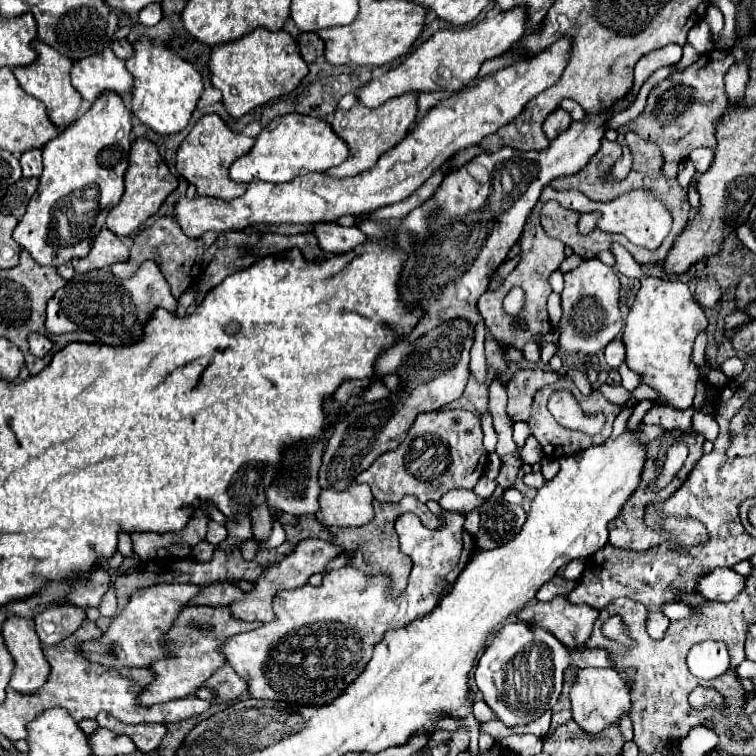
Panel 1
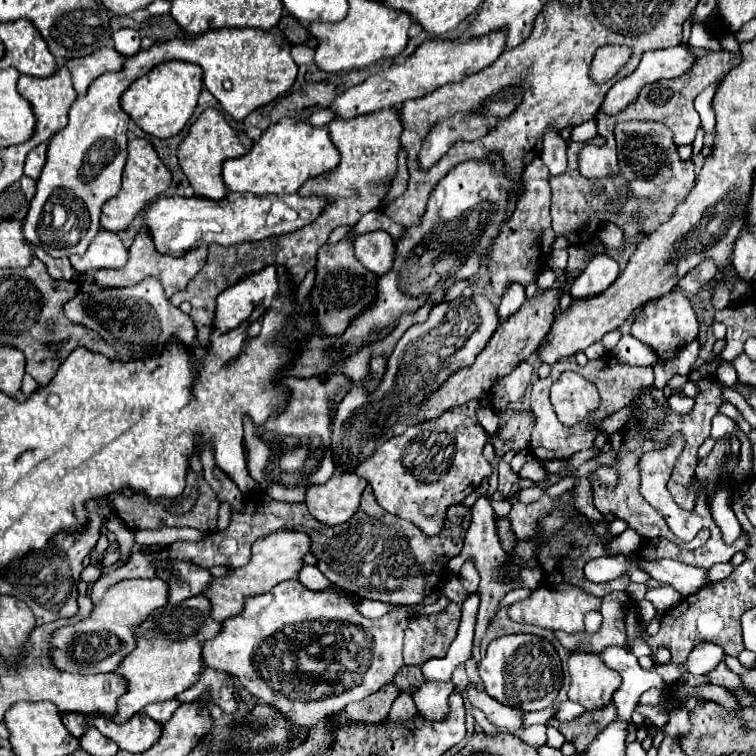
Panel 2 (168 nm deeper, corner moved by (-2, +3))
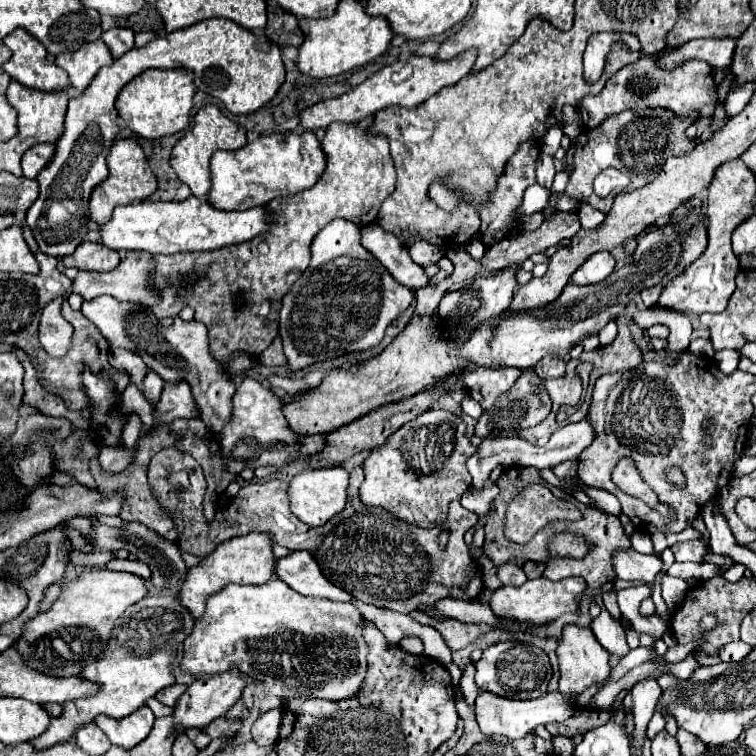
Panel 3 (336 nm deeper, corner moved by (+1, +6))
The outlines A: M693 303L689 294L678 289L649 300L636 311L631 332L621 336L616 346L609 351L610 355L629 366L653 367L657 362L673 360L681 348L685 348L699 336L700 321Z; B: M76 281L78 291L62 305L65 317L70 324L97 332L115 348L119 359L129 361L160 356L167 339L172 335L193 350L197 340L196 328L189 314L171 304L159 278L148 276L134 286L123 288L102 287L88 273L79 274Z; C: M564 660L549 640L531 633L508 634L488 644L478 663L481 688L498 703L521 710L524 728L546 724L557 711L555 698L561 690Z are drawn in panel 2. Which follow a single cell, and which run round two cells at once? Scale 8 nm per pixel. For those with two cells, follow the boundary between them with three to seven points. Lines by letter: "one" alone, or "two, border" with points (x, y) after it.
A: two, border (629, 333), (645, 343), (660, 360)
B: one
C: two, border (555, 704), (539, 710), (524, 713)

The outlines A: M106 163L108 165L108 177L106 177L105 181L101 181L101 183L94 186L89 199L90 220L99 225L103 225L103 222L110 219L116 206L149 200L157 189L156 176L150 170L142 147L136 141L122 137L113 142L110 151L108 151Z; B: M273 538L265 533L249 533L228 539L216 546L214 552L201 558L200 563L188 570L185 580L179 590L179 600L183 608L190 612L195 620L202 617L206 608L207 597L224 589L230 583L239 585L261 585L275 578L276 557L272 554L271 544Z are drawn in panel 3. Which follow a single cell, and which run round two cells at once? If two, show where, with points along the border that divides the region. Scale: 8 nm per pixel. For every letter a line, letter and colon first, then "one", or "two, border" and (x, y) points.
A: one
B: one

